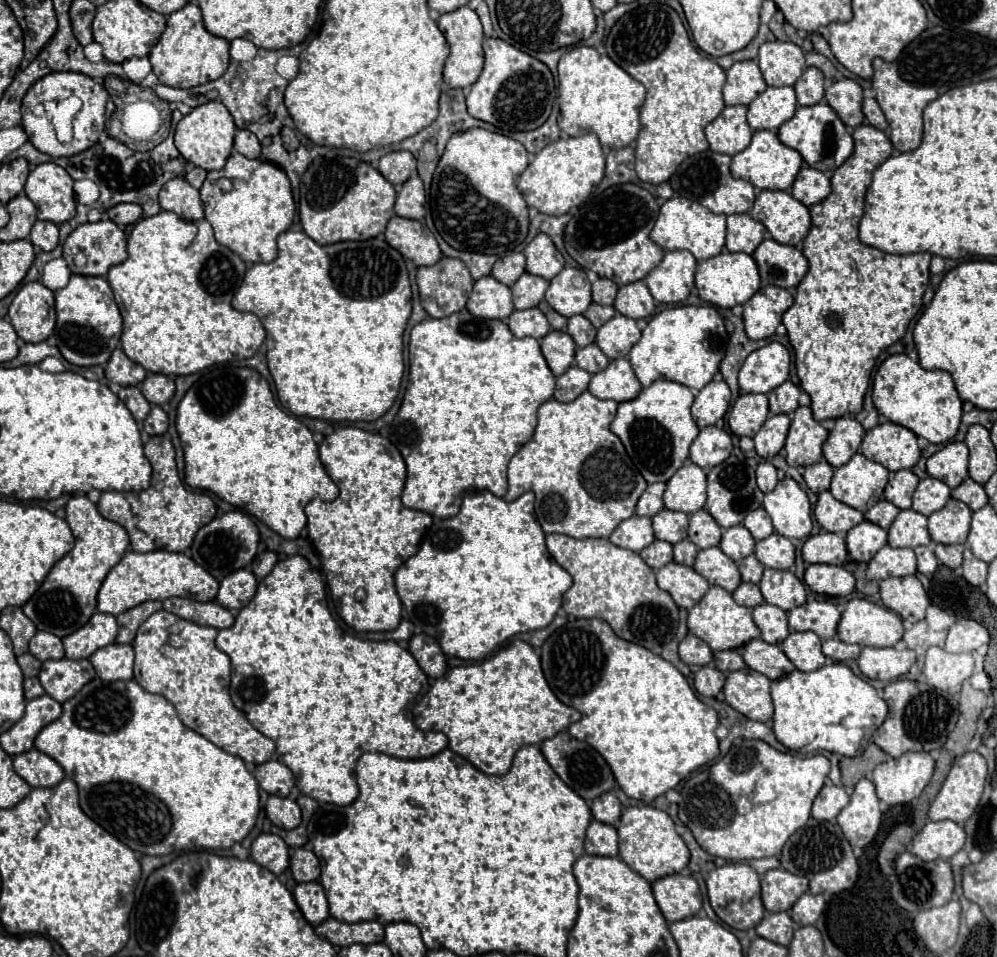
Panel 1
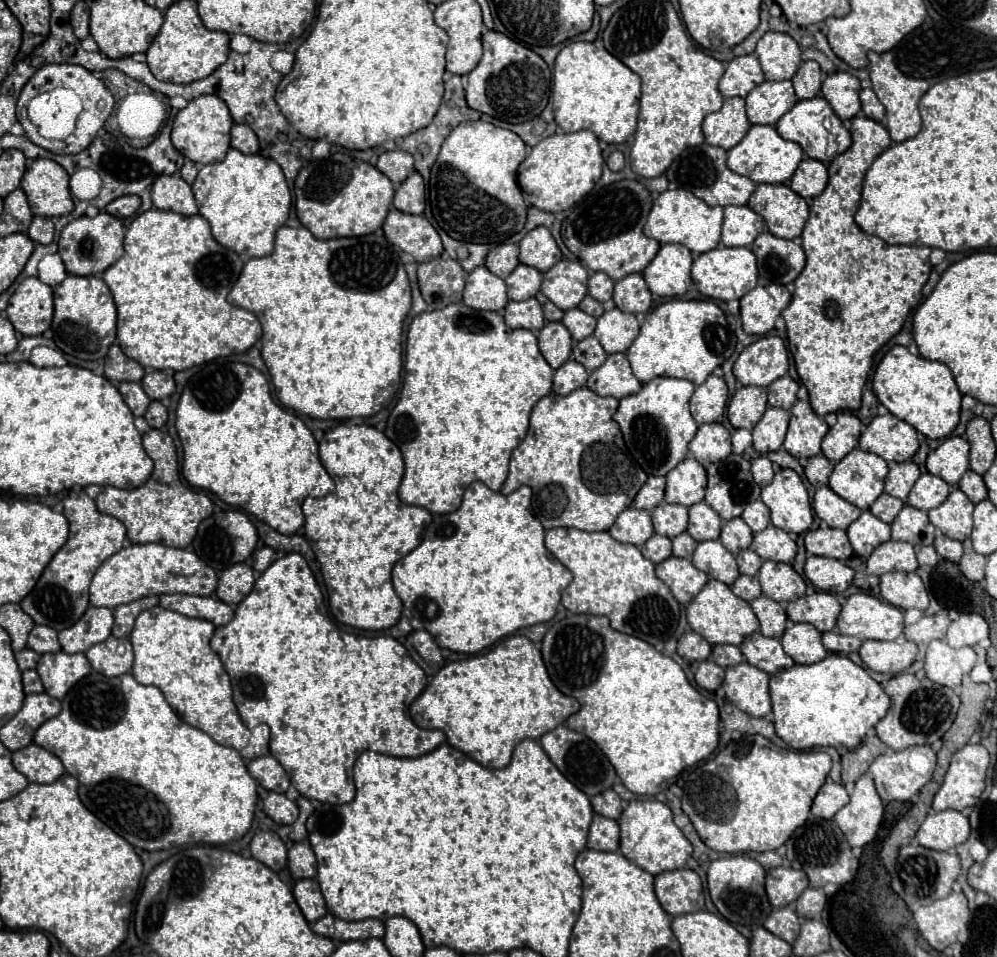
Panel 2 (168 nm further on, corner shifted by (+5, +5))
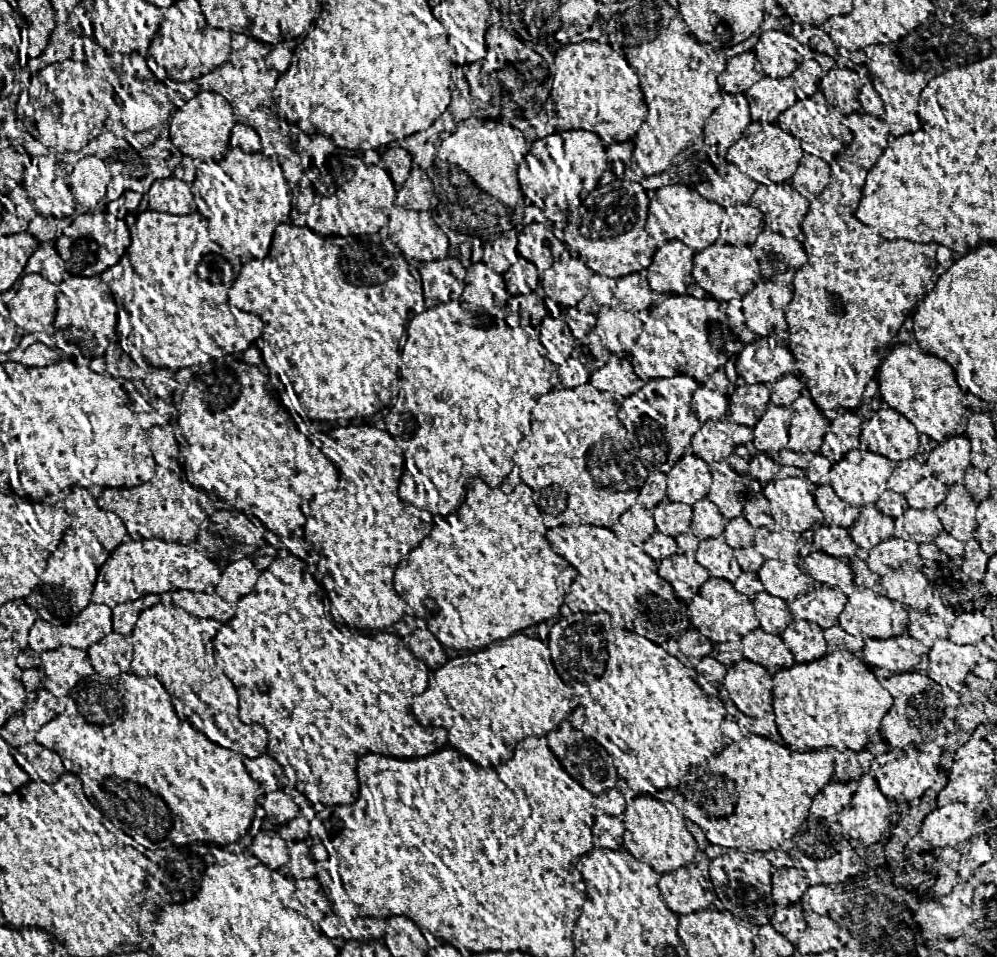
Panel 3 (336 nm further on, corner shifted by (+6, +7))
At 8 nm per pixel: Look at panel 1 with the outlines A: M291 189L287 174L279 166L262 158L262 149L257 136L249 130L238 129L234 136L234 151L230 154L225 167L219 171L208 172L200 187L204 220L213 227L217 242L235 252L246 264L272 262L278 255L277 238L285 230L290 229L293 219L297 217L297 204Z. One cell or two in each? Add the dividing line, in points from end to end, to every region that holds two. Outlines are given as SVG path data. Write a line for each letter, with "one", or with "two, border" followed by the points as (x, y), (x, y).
A: two, border (234, 151), (250, 158), (261, 158)

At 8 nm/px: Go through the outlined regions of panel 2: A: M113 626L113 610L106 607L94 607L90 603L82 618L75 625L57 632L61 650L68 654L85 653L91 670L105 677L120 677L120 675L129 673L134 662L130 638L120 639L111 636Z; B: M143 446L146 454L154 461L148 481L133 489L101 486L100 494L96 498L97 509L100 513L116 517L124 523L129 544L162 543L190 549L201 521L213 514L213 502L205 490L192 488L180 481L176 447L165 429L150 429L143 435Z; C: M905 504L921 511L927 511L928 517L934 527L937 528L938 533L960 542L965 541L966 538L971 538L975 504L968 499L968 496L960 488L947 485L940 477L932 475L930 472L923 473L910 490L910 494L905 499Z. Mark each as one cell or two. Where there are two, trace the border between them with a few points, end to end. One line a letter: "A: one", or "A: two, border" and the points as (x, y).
A: two, border (111, 636), (92, 644), (84, 652)
B: one
C: two, border (952, 487), (942, 502), (927, 511)

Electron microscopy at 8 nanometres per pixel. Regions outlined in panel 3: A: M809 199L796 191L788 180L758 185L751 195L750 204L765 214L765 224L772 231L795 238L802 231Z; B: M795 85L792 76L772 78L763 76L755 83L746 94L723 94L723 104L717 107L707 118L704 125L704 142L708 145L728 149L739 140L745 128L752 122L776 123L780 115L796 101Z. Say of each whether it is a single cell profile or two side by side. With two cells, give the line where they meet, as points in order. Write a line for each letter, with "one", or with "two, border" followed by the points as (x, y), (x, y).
A: one
B: two, border (746, 94), (749, 116), (752, 121)

